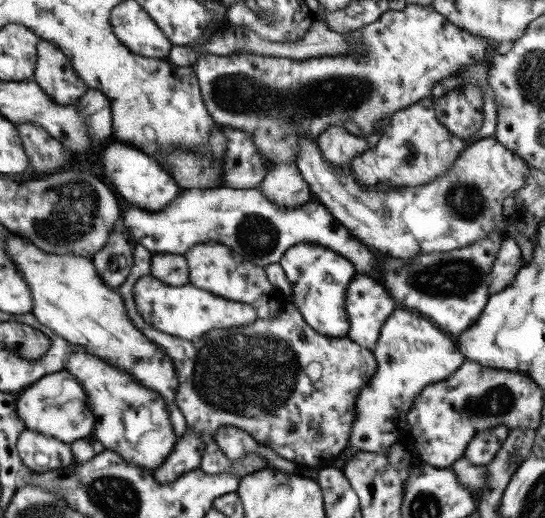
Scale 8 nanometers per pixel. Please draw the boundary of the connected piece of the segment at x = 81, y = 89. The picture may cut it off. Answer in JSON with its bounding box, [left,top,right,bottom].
[31,39,87,105]

